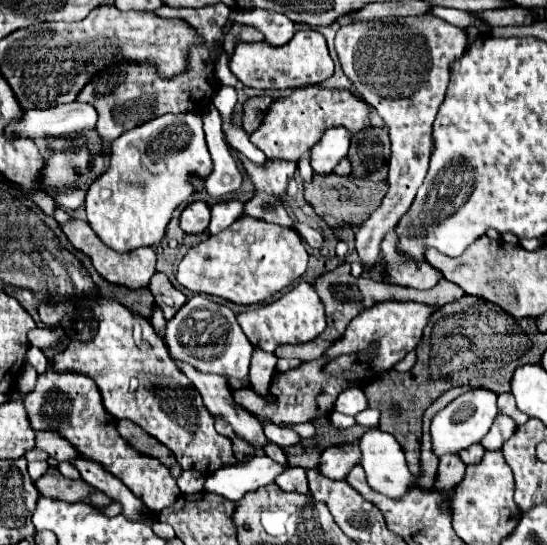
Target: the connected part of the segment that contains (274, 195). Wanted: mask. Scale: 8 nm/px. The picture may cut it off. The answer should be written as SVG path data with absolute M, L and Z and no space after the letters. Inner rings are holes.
M241 157L241 161L245 163L245 171L255 185L255 196L244 204L244 214L267 223L291 227L293 221L285 211L281 195L287 191L287 185L297 171L297 163L269 159L269 165L261 169L245 157Z

